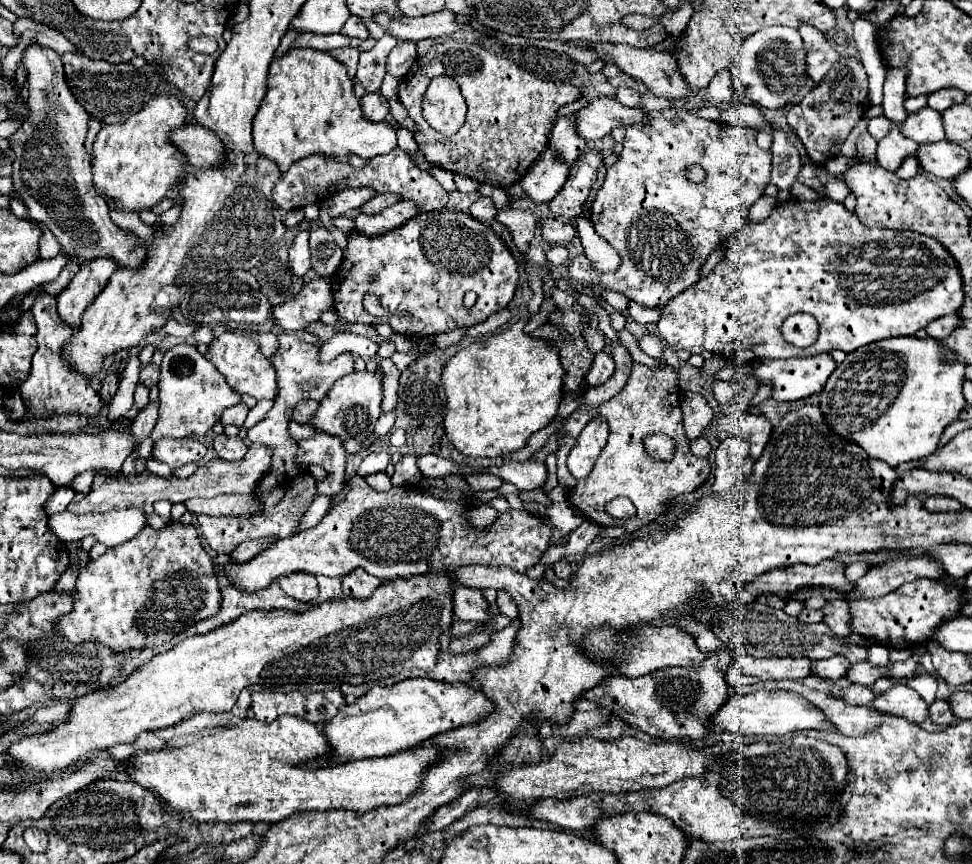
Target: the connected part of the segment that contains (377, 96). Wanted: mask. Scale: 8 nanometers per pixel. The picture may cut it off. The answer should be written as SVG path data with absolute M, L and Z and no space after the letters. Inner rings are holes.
M373 92L373 94L365 94L361 100L361 110L363 116L371 122L381 122L387 114L389 114L389 106L387 100L381 96L381 92Z

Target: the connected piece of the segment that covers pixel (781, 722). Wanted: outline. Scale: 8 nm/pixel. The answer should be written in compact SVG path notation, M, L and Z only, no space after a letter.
M757 690L751 694L733 694L725 700L725 706L711 716L711 724L735 734L743 736L781 736L789 732L803 732L803 730L819 730L827 724L827 718L821 710L811 706L805 698L795 692L785 690Z

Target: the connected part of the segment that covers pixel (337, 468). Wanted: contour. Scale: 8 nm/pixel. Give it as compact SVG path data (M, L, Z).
M313 434L307 440L299 442L297 454L301 466L321 466L327 476L317 482L319 494L337 494L343 488L343 470L347 454L343 450L343 442L329 434Z

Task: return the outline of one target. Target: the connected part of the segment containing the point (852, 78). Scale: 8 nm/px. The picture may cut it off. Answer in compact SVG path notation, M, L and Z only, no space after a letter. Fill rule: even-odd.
M839 58L839 62L825 74L823 82L819 82L799 104L789 110L787 122L801 138L811 162L823 164L833 158L829 142L837 140L841 146L853 126L861 120L863 108L869 108L867 74L863 70L863 64L857 58Z

